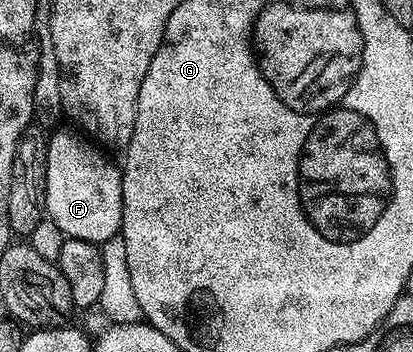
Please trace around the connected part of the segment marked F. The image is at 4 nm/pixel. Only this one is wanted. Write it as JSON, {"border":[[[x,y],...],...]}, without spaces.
{"border":[[[57,130],[48,135],[45,208],[65,238],[100,244],[118,237],[121,228],[121,172],[118,163],[108,162],[92,141],[77,134]]]}

